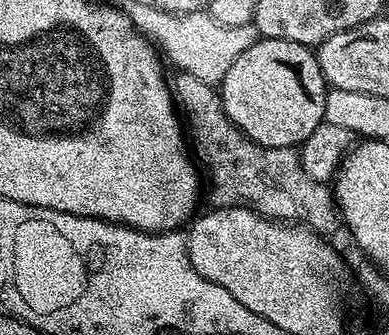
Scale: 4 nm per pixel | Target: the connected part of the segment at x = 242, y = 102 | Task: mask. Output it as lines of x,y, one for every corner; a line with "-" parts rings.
260,38
255,45
250,46
243,54
237,55
237,60
233,62
233,66
230,66
221,83
221,95
225,114
250,140
266,148
295,148
302,144
305,138
309,138
309,134
313,134
313,130
317,130
317,126
324,123
325,98
328,91
329,85
327,79
321,74
318,55
308,45
301,42
293,42
292,40
282,40
281,38
273,38
272,40

